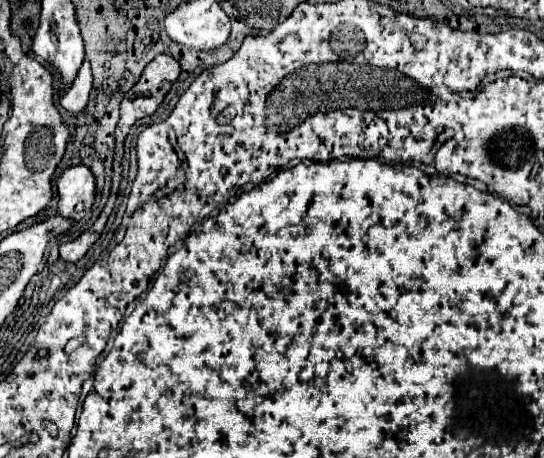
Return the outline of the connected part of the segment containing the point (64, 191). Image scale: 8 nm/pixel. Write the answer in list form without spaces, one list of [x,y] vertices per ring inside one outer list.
[[[76,165],[64,169],[56,179],[58,189],[58,209],[56,215],[80,221],[84,217],[84,209],[92,207],[96,183],[94,175],[86,165]]]

